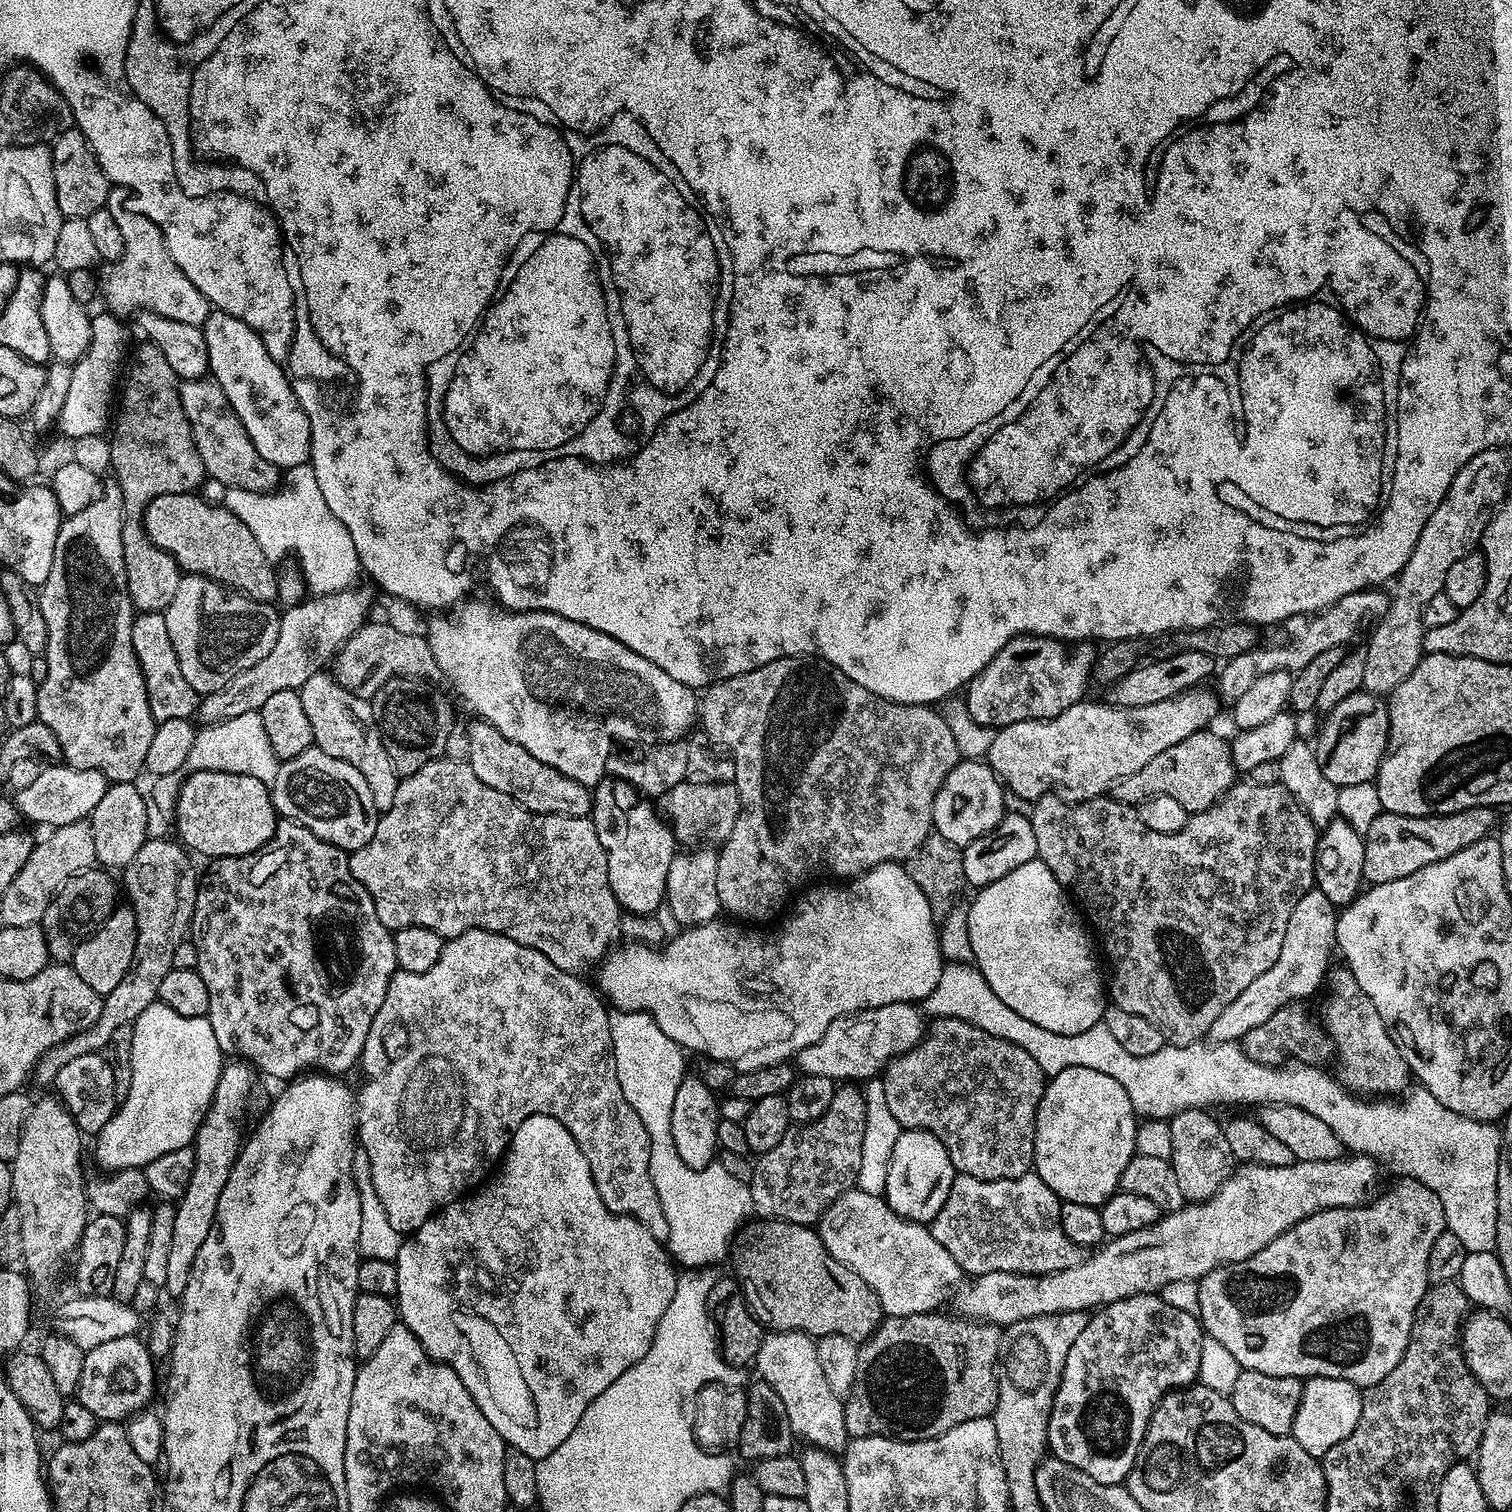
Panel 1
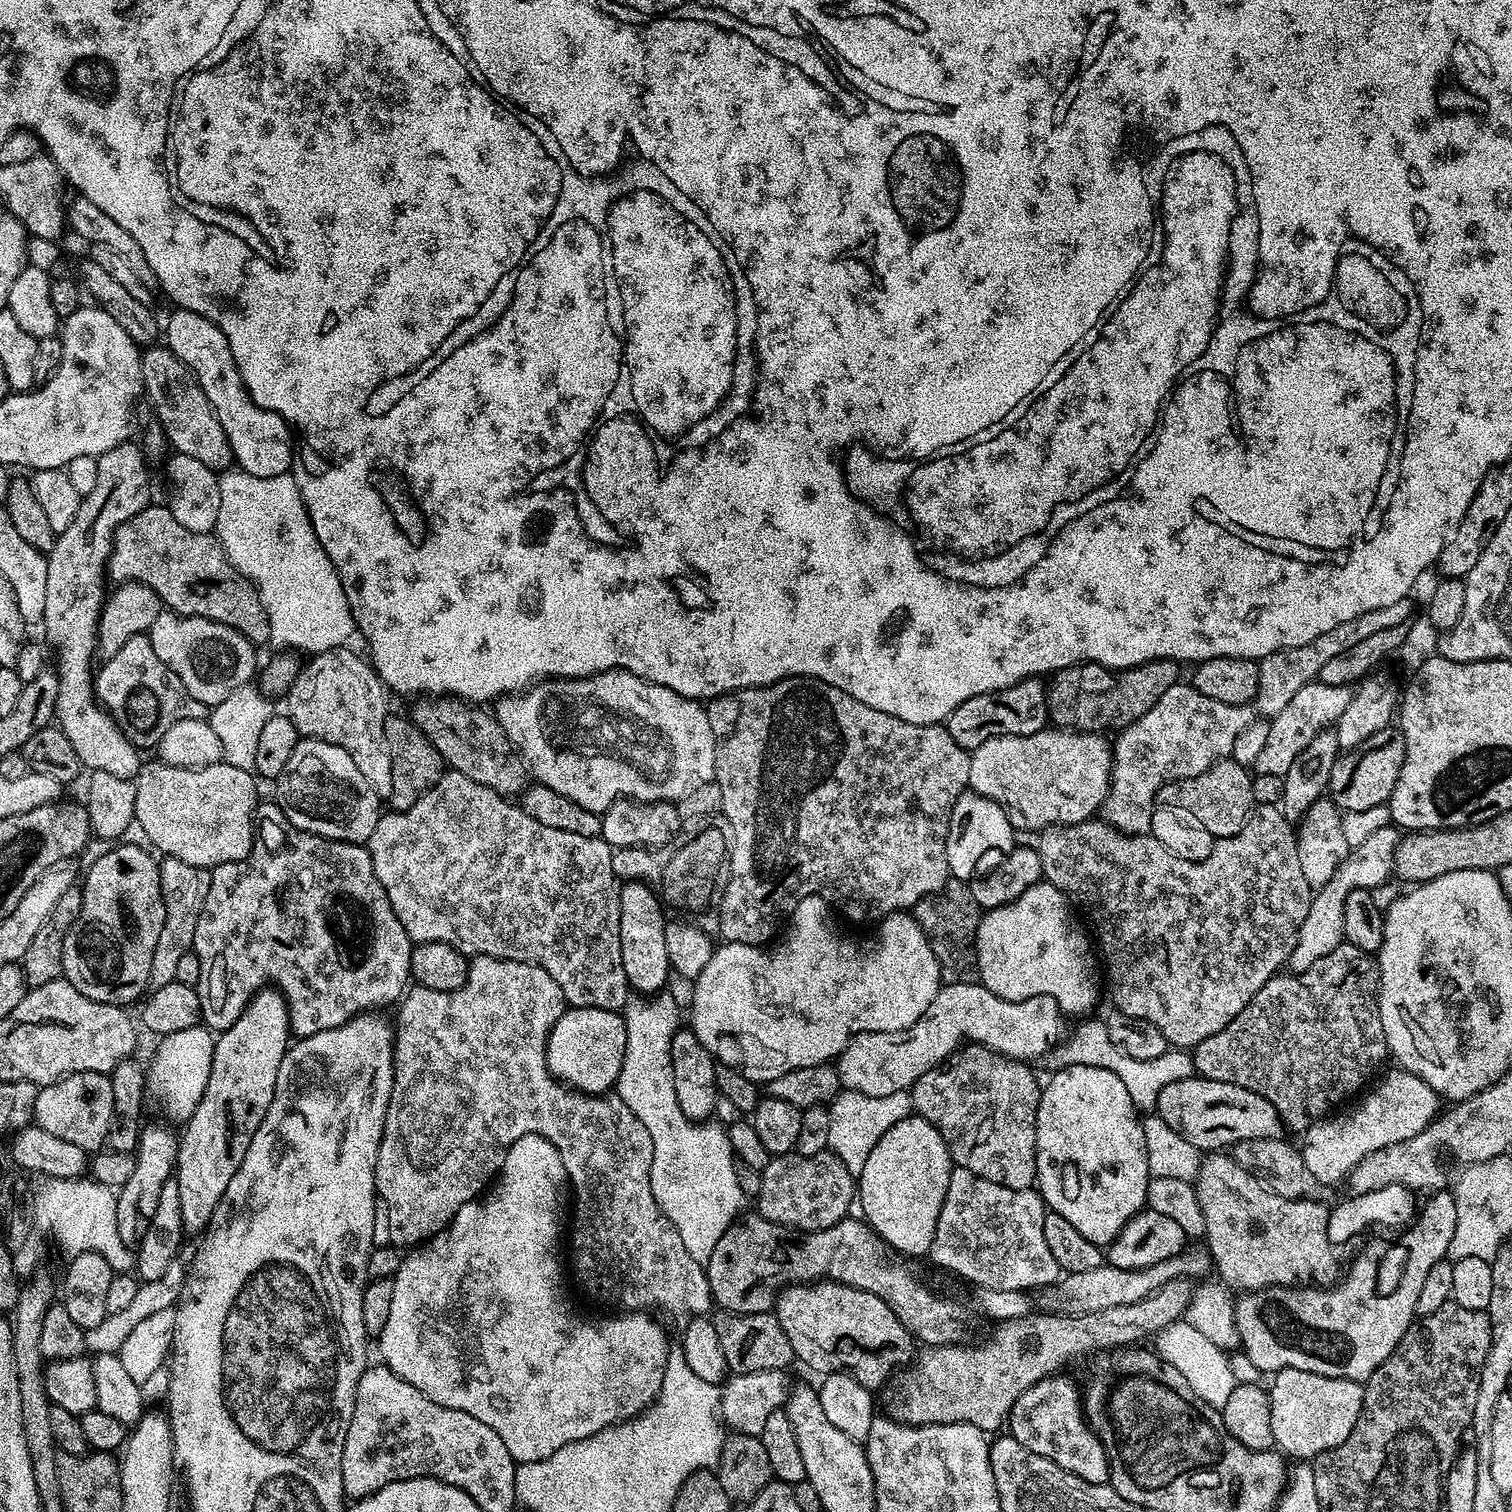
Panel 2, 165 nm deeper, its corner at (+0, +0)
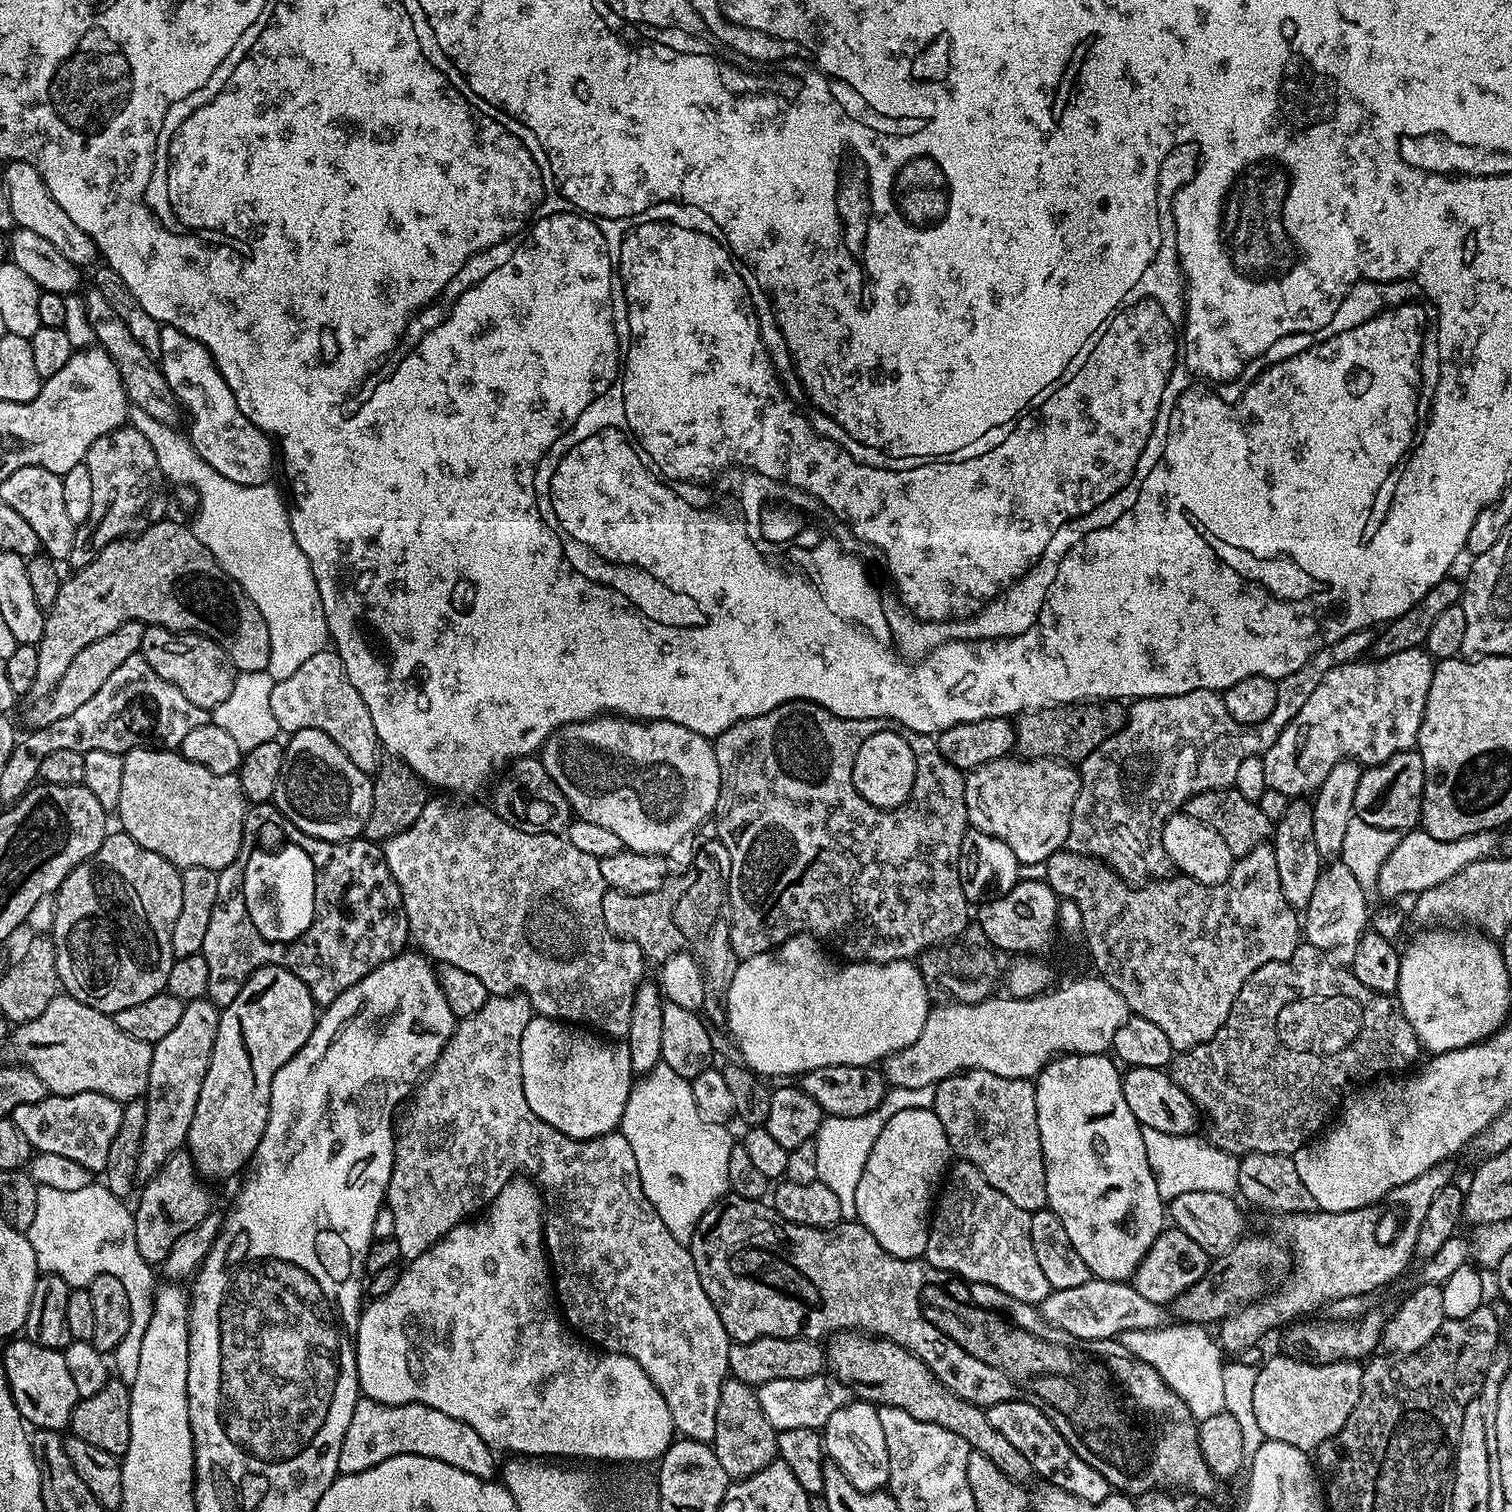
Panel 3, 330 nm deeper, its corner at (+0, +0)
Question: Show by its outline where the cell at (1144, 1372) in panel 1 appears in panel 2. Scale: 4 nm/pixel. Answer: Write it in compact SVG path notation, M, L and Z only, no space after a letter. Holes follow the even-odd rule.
M1053 1374L1030 1386L1030 1390L1014 1402L1006 1428L1015 1440L1026 1446L1026 1450L1050 1458L1050 1462L1062 1466L1062 1470L1070 1470L1070 1474L1091 1484L1109 1483L1110 1469L1104 1442L1088 1425L1081 1389L1076 1389L1075 1382L1067 1380L1064 1374Z

